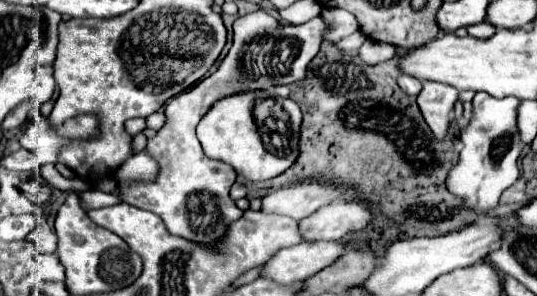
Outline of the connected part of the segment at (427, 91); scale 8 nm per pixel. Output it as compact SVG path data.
M422 81L418 107L438 139L442 139L448 133L450 115L456 101L458 101L458 89L436 81Z

